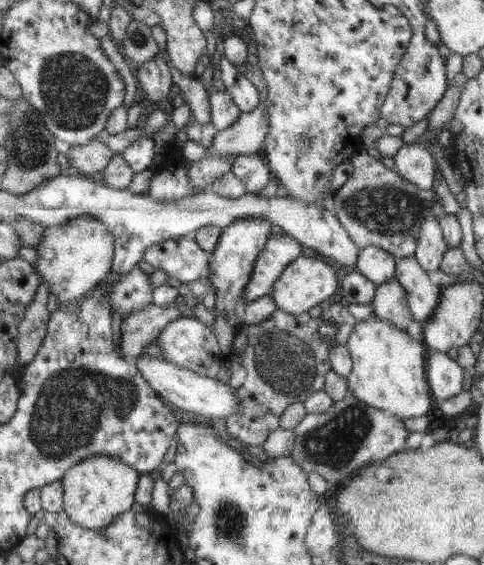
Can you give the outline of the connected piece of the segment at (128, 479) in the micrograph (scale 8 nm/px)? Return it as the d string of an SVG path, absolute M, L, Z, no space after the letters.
M93 455L70 467L63 479L60 479L64 491L62 510L73 524L84 529L107 527L117 520L118 515L131 509L139 476L140 473L135 468L125 465L117 458Z

